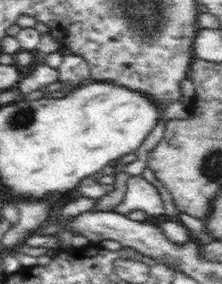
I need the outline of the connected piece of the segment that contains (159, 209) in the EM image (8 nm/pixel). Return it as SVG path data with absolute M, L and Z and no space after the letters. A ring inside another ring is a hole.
M142 174L129 176L123 201L111 210L126 215L132 209L143 209L148 215L164 213L159 189L143 178Z

